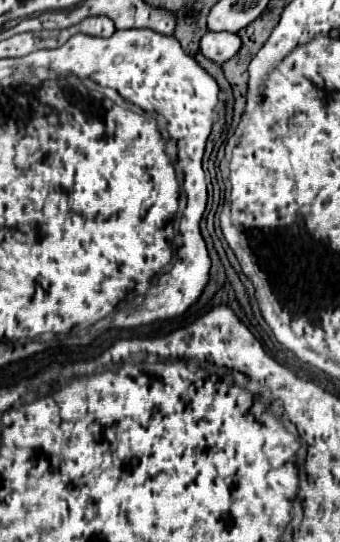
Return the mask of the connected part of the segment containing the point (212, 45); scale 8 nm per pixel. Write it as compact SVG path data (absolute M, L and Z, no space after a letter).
M207 31L201 39L201 53L213 59L217 65L229 61L241 49L241 37L229 31Z

